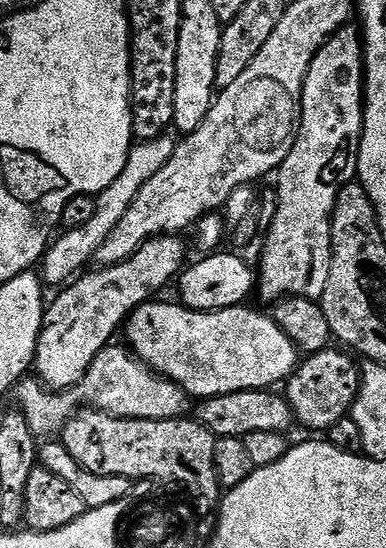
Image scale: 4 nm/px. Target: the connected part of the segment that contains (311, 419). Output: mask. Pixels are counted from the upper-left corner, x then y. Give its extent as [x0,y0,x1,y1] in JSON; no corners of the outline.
[285,346,361,434]

